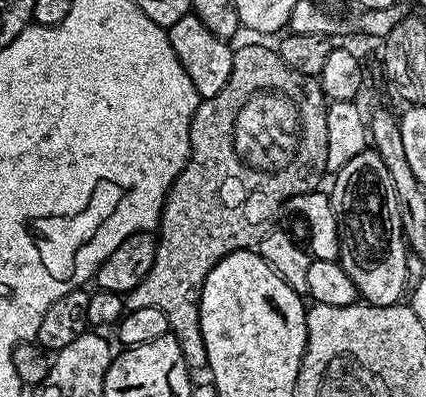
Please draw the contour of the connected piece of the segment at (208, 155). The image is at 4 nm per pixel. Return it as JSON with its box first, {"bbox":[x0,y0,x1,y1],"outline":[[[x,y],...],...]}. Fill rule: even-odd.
{"bbox":[124,43,327,372],"outline":[[[249,43],[246,47],[237,47],[233,52],[233,64],[231,65],[231,77],[227,77],[227,85],[223,85],[222,91],[215,93],[215,97],[201,99],[197,104],[193,120],[189,126],[189,160],[186,161],[184,169],[177,174],[177,180],[169,187],[169,194],[165,197],[165,206],[156,232],[157,248],[155,249],[155,261],[151,269],[147,269],[147,277],[135,285],[124,296],[126,311],[135,309],[163,309],[167,316],[169,329],[172,338],[177,344],[178,351],[183,353],[183,361],[188,365],[190,372],[204,372],[209,366],[207,361],[207,349],[203,345],[203,329],[201,328],[201,290],[207,281],[207,273],[215,269],[215,265],[223,257],[227,257],[236,251],[247,251],[258,246],[258,243],[265,234],[263,229],[274,230],[274,223],[277,214],[280,213],[283,204],[292,195],[302,195],[308,191],[318,190],[322,186],[321,178],[327,175],[325,166],[327,165],[327,113],[325,112],[327,100],[321,92],[320,82],[312,75],[304,75],[295,69],[291,69],[281,60],[272,46],[260,47],[257,43]]]}

